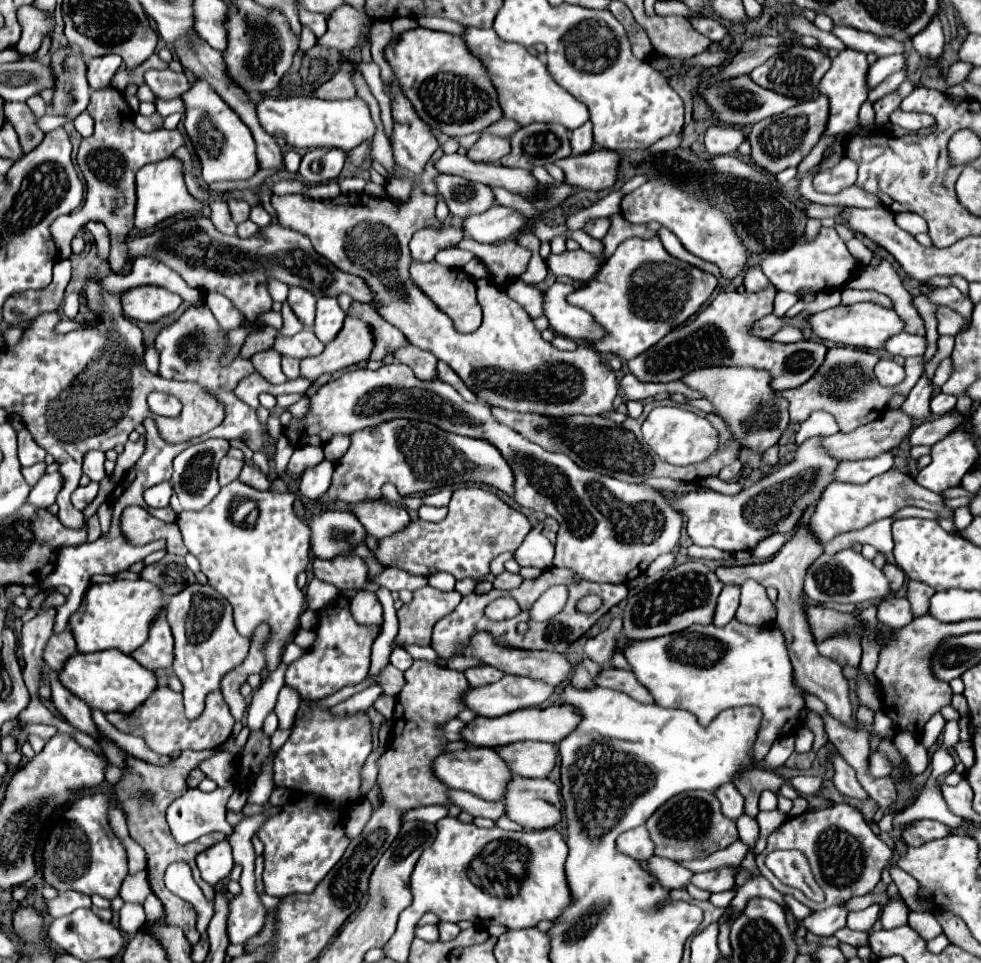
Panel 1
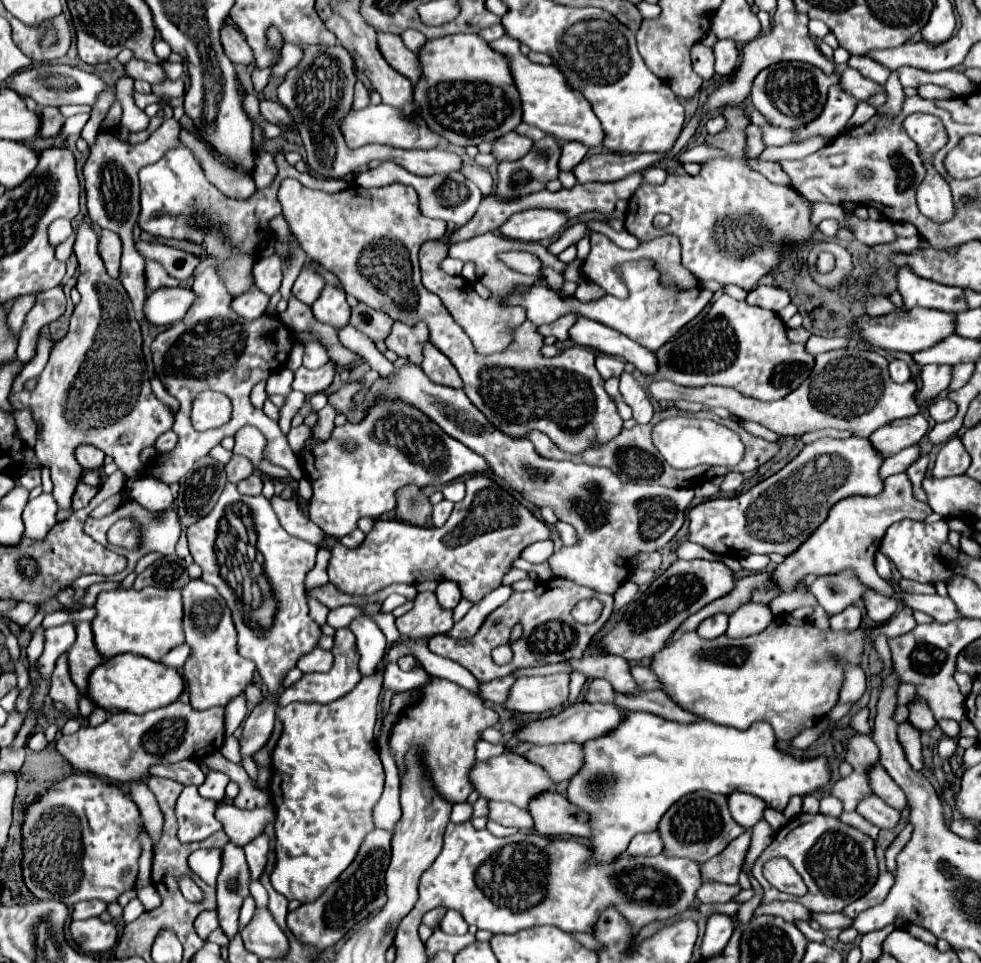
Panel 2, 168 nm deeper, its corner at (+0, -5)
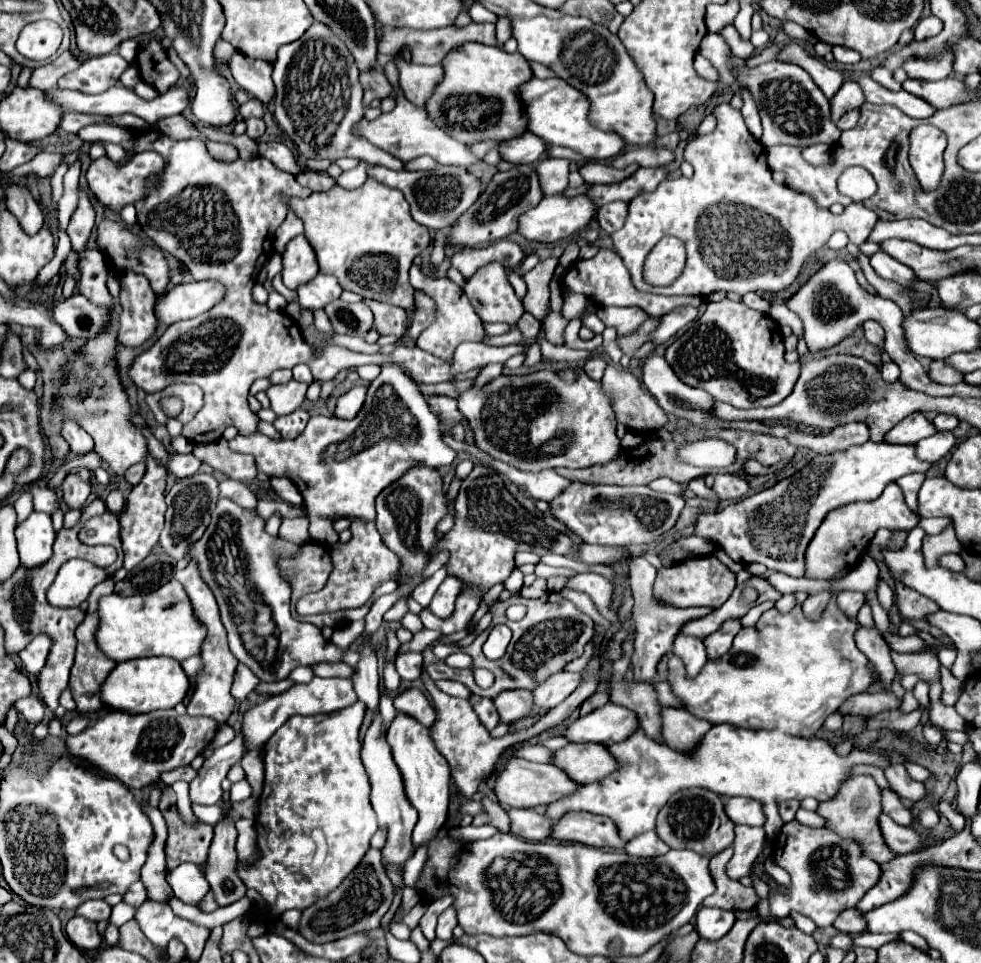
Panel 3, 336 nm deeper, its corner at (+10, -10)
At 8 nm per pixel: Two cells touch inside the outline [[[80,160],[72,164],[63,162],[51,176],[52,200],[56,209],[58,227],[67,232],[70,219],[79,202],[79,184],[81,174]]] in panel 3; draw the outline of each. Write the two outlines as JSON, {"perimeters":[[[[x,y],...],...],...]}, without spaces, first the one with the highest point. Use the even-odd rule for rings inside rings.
{"perimeters":[[[[77,160],[69,164],[70,168],[63,178],[64,191],[62,197],[60,197],[60,201],[58,201],[56,217],[59,222],[58,227],[65,232],[67,232],[70,219],[78,207],[80,190],[78,181],[82,171],[80,163],[80,160]]],[[[63,162],[61,165],[59,165],[57,170],[53,174],[53,176],[51,176],[52,198],[53,198],[52,200],[54,201],[56,213],[58,212],[57,210],[58,201],[60,201],[60,197],[62,197],[63,191],[64,191],[63,178],[64,178],[64,175],[66,175],[65,173],[68,172],[67,170],[69,168],[70,168],[69,164],[67,164],[66,162]]]]}

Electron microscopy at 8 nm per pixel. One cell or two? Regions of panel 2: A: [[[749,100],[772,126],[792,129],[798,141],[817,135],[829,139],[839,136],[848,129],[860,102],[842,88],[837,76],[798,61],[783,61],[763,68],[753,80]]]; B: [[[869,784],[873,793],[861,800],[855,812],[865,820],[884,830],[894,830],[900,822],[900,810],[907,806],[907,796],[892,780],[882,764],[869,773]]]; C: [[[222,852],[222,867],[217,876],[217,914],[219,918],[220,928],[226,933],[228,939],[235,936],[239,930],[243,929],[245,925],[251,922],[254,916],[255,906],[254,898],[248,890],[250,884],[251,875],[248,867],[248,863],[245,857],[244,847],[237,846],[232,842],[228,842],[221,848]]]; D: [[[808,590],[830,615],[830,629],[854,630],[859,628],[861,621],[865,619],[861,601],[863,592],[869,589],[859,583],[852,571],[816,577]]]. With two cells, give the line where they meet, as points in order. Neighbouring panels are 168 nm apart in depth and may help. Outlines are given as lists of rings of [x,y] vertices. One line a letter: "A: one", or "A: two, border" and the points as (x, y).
A: two, border (837, 82), (828, 89), (827, 98), (820, 114), (812, 121), (792, 129)
B: two, border (873, 793), (886, 802), (899, 810)
C: two, border (250, 896), (242, 902), (238, 915), (238, 924), (241, 928)
D: two, border (860, 604), (858, 602), (849, 603), (839, 612), (830, 615)

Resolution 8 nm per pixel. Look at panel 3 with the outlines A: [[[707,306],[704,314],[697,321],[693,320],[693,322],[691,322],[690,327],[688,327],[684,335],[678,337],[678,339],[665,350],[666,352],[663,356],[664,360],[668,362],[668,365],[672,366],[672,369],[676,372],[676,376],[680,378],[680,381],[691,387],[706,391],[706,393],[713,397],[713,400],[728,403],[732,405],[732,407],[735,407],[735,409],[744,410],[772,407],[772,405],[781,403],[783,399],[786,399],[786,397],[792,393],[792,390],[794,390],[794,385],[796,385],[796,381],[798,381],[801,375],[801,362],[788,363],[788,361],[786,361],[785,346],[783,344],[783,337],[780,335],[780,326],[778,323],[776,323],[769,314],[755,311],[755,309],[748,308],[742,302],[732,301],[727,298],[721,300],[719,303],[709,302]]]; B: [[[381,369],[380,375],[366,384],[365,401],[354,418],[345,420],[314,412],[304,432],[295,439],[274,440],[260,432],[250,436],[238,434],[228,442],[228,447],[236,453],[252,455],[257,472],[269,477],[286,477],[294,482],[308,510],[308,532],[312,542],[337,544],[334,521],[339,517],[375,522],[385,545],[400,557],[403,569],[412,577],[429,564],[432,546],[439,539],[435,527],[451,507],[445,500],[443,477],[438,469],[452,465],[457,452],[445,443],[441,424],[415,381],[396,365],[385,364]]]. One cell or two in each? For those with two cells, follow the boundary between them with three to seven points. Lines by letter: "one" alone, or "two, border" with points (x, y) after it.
A: one
B: two, border (437, 470), (427, 465), (413, 466), (402, 476), (388, 484), (375, 497), (375, 521)

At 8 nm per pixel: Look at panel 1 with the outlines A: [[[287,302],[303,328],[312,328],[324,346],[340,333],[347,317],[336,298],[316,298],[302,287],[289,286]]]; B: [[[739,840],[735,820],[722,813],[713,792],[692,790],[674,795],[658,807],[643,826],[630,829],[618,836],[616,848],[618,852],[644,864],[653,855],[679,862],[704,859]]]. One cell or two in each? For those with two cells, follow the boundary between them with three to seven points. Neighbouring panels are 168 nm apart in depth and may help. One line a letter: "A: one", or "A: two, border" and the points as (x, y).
A: two, border (317, 298), (314, 322), (310, 327)
B: two, border (643, 826), (653, 843), (655, 854)

